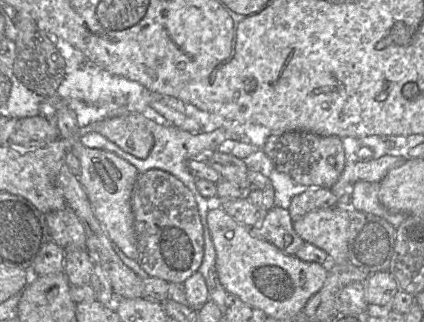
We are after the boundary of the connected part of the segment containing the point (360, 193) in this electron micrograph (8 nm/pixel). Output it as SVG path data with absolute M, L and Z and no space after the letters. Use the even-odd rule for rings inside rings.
M357 181L352 187L351 209L384 218L396 229L408 216L389 212L379 201L379 188L378 182Z

